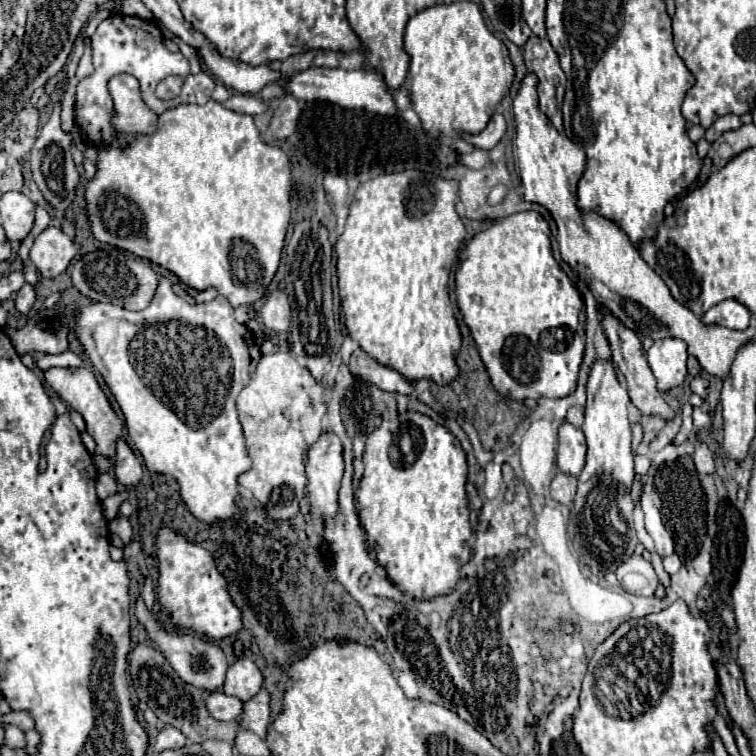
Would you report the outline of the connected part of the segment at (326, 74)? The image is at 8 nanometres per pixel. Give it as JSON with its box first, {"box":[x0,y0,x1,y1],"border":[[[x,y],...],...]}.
{"box":[286,67,396,115],"border":[[[310,67],[304,73],[294,75],[286,83],[286,91],[296,99],[304,101],[330,101],[344,109],[364,109],[376,115],[396,115],[396,101],[390,89],[384,83],[384,77],[376,71],[344,71],[344,69],[324,69],[324,67]]]}

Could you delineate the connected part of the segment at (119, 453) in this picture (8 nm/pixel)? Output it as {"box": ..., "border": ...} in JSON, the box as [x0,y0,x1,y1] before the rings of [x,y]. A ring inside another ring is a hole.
{"box":[114,437,142,487],"border":[[[120,437],[118,445],[116,445],[114,471],[116,471],[116,479],[126,487],[134,485],[142,479],[142,463],[140,463],[140,459],[136,459],[134,451],[130,449],[130,445],[126,443],[124,437]]]}

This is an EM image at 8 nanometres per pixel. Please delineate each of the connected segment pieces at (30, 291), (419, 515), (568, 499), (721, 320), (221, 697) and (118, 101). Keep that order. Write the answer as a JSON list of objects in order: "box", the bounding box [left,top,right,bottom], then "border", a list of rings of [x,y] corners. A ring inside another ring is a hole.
[{"box":[16,283,36,313],"border":[[[24,283],[24,287],[18,291],[18,297],[16,297],[16,309],[20,313],[28,313],[30,307],[34,305],[34,301],[36,301],[36,289],[34,289],[34,285]]]},{"box":[356,415,470,599],"border":[[[420,415],[420,427],[412,419],[392,427],[378,427],[366,435],[364,475],[356,489],[360,521],[368,533],[368,543],[378,555],[378,563],[386,569],[390,581],[416,599],[432,599],[446,595],[458,583],[458,571],[470,559],[470,521],[466,499],[466,455],[460,441],[428,415]]]},{"box":[550,473,578,505],"border":[[[556,473],[556,477],[552,479],[552,485],[550,485],[550,497],[558,503],[570,505],[576,495],[576,483],[578,483],[578,479],[574,475]]]},{"box":[702,299,750,329],"border":[[[726,299],[718,305],[714,305],[710,311],[706,311],[702,315],[702,323],[706,325],[720,325],[720,327],[728,327],[728,329],[746,329],[750,323],[750,311],[734,301],[734,299]]]},{"box":[206,691,244,721],"border":[[[220,691],[216,693],[210,693],[206,697],[206,707],[210,711],[210,715],[214,719],[220,719],[220,721],[234,721],[242,715],[244,711],[244,703],[240,699],[234,699],[234,697],[228,697]]]},{"box":[108,75,158,135],"border":[[[116,75],[110,79],[108,89],[114,99],[114,127],[126,135],[152,135],[158,131],[158,115],[142,99],[138,79],[132,75]]]}]

